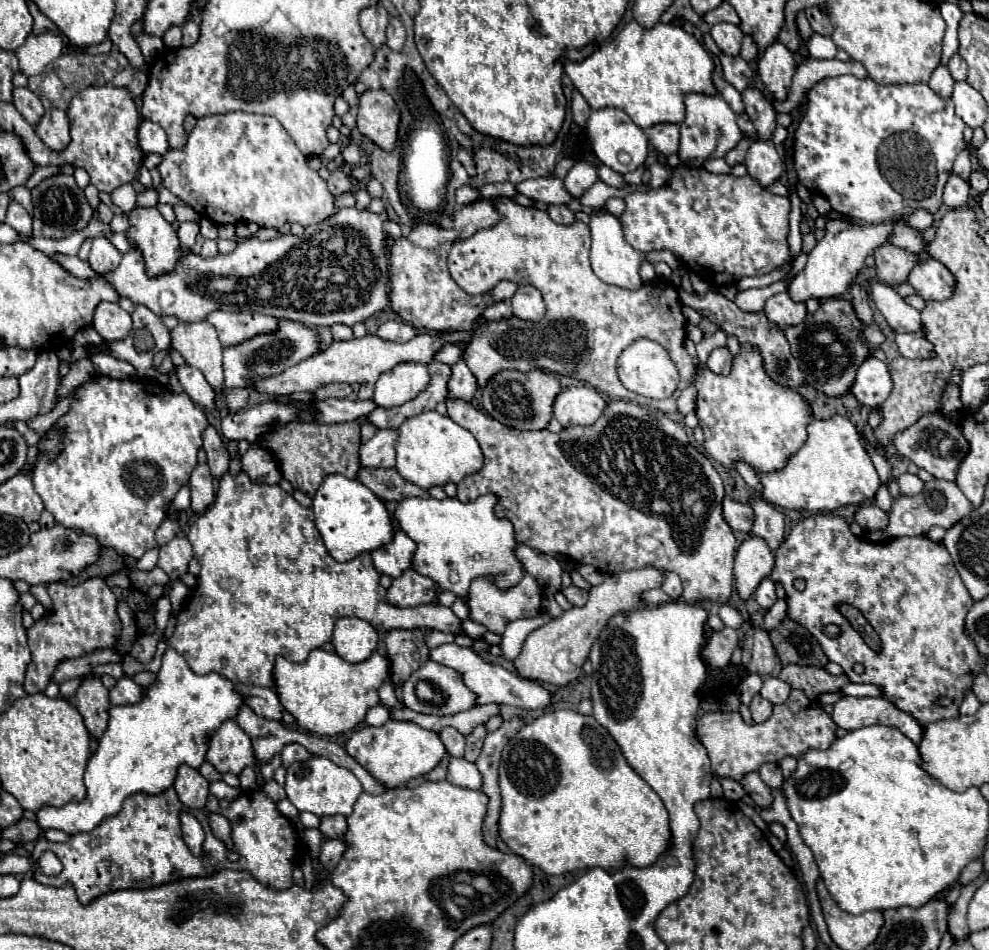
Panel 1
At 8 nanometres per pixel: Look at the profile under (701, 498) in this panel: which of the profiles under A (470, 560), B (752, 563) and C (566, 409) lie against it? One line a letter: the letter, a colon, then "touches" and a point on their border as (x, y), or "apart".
A: touches (495, 510)
B: touches (733, 567)
C: touches (589, 425)

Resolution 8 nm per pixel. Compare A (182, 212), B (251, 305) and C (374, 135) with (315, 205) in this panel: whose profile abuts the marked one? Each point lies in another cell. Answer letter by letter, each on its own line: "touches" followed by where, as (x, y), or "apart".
A: touches (194, 210)
B: touches (321, 221)
C: apart

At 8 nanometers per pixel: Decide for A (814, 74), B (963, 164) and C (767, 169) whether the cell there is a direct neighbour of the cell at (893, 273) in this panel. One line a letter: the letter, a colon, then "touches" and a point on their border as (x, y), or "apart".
A: apart
B: apart
C: apart

